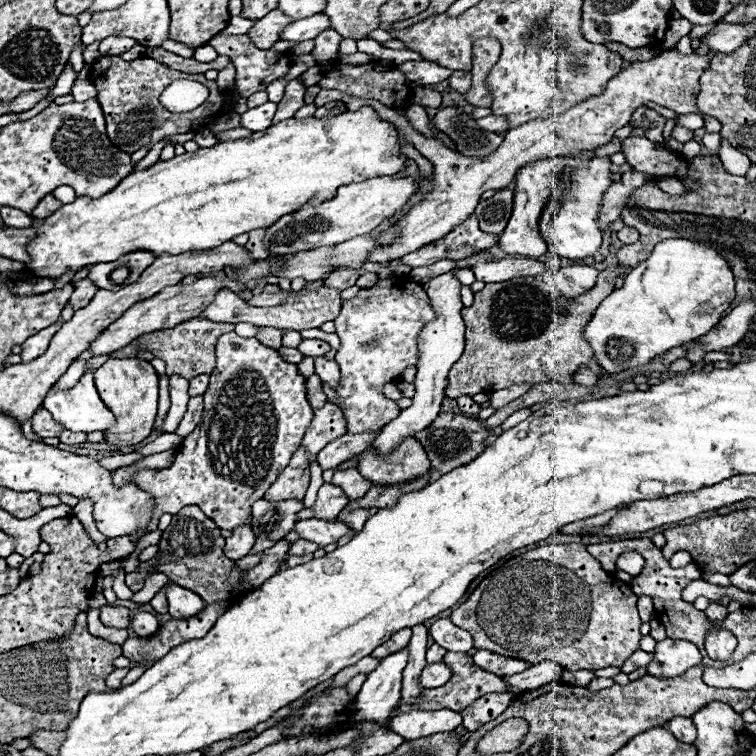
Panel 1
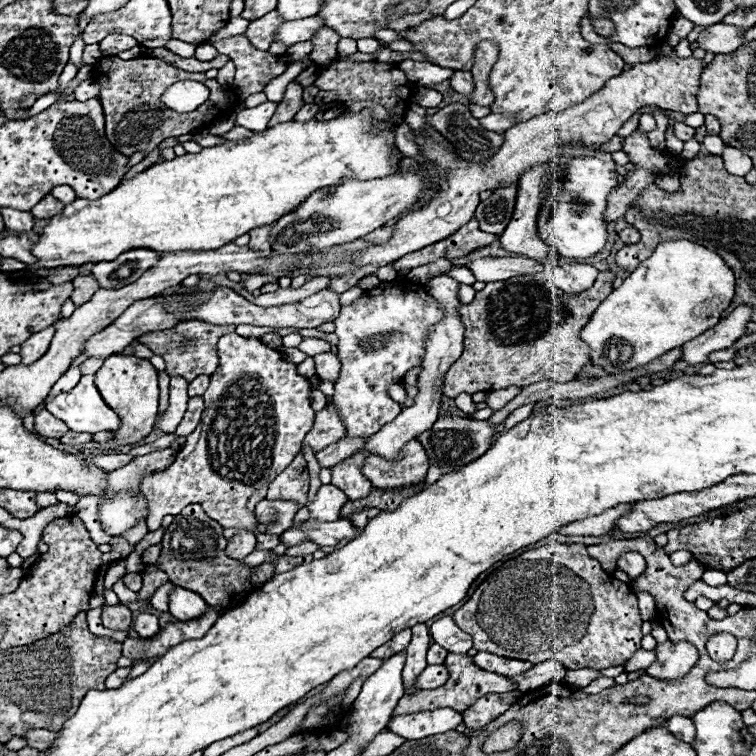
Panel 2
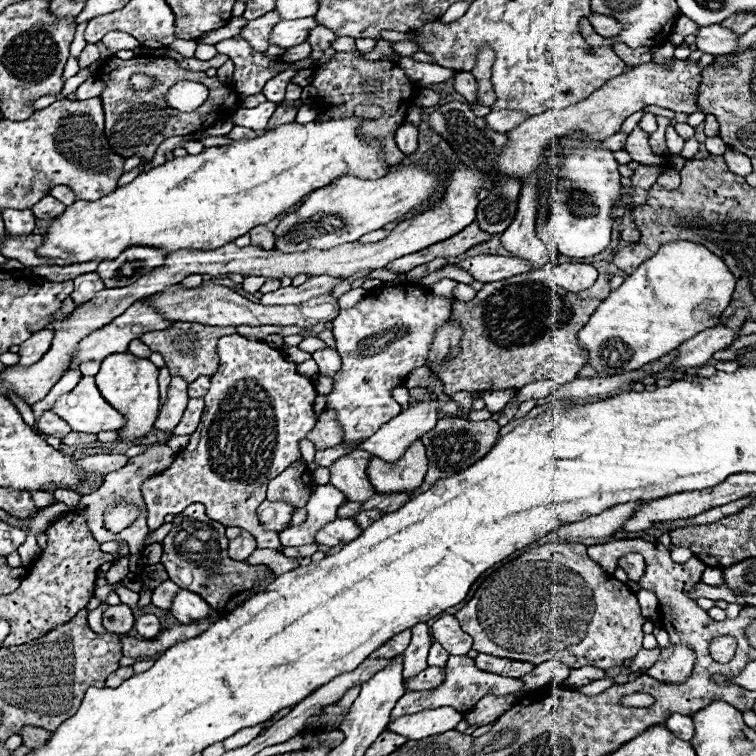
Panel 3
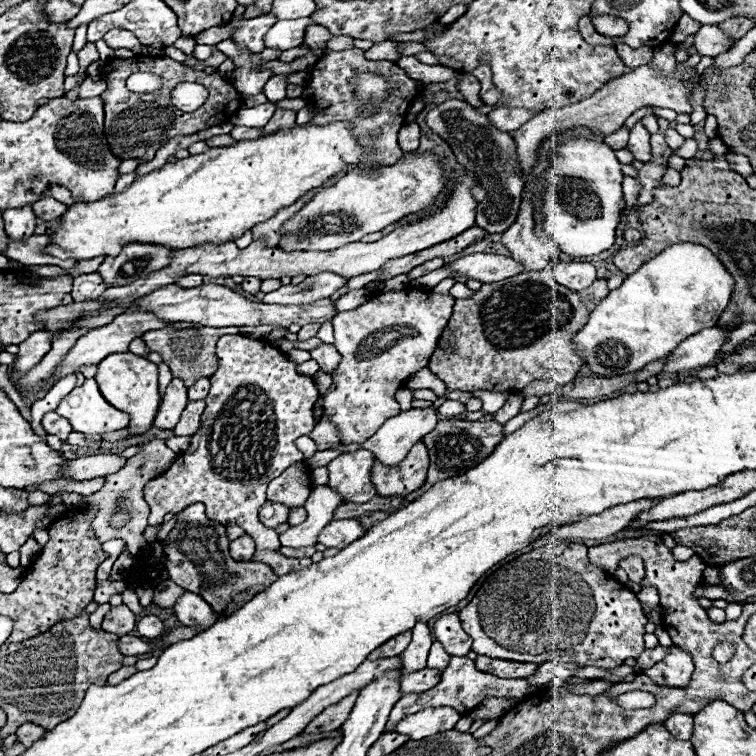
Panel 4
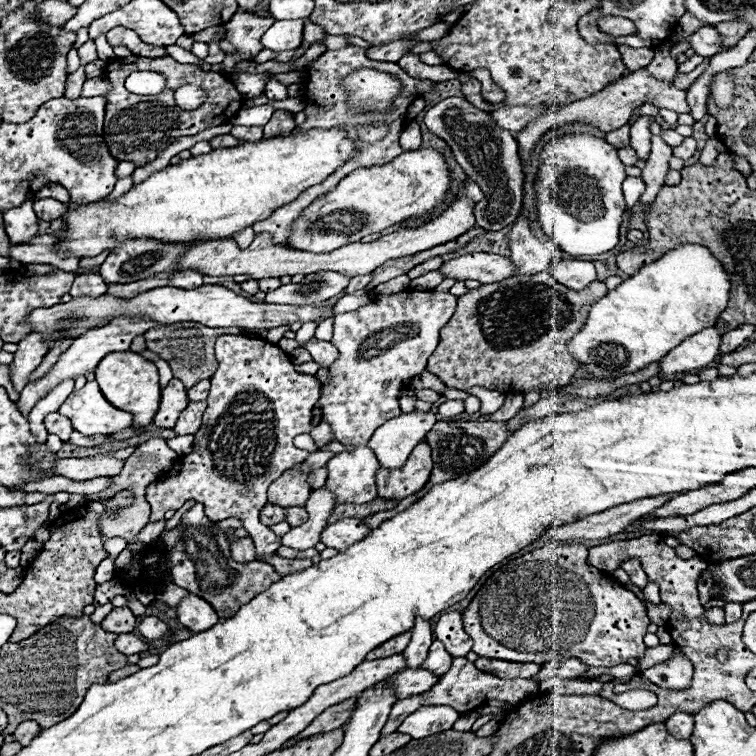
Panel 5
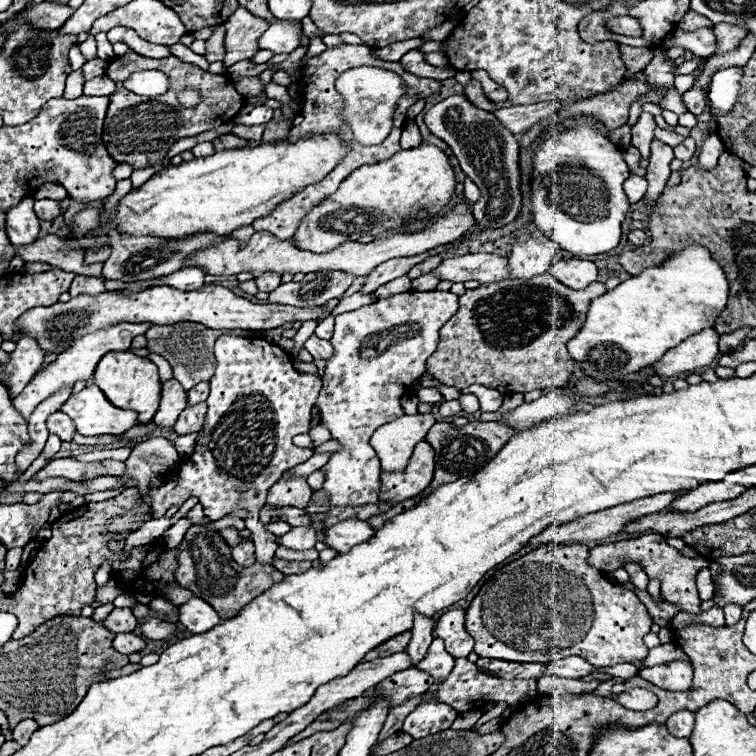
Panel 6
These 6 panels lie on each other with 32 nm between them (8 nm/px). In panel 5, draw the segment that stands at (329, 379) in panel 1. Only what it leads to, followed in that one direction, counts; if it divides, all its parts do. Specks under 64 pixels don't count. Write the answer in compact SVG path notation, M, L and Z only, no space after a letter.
M316 338L306 342L306 350L312 354L314 362L320 362L324 368L328 368L338 356L338 350L330 342L322 342L322 340L316 340Z

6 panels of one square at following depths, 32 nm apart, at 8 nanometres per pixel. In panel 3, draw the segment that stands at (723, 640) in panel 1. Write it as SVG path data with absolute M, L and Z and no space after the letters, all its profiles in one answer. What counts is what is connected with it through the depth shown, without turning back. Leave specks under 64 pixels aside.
M718 638L716 642L712 642L712 658L716 658L716 662L728 662L734 656L736 650L736 642L734 638Z

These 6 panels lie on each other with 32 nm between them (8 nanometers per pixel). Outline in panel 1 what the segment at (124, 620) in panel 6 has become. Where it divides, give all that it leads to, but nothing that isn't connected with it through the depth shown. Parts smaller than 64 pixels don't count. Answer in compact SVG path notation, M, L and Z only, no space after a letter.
M102 606L100 608L100 620L104 622L104 626L124 630L130 624L130 610L126 606Z

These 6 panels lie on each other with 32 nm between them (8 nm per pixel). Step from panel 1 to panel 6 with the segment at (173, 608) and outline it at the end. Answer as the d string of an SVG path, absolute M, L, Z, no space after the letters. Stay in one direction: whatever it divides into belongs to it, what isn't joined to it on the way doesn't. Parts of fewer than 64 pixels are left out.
M202 598L188 600L186 604L182 604L178 608L178 614L180 614L180 624L184 624L186 630L192 634L208 632L208 630L212 630L212 626L222 622L220 616L216 614L216 610Z

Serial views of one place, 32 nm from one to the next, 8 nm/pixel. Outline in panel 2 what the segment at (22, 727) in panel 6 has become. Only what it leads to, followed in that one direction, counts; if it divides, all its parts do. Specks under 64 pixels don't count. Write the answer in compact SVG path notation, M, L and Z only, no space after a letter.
M32 728L32 730L28 730L26 734L24 734L24 740L26 740L26 744L30 746L30 748L36 748L36 750L42 750L42 748L48 748L50 744L52 744L52 740L56 738L56 734L54 732L48 732L48 730L36 730L36 728Z

